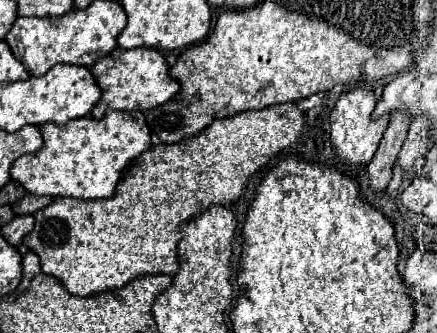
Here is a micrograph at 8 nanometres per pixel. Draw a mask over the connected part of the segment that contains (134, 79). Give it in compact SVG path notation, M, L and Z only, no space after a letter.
M115 48L115 52L111 52L109 56L97 60L91 72L95 74L103 90L99 104L91 112L91 116L95 116L97 120L103 118L107 110L121 110L121 112L141 110L143 112L143 110L157 108L159 104L165 104L171 98L175 98L175 94L179 92L179 82L171 78L165 56L155 48L135 48L135 50Z

